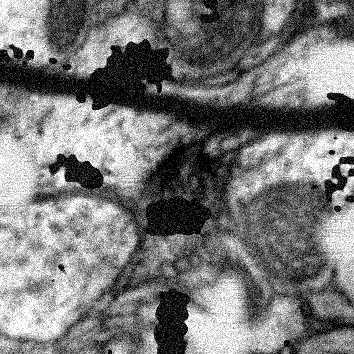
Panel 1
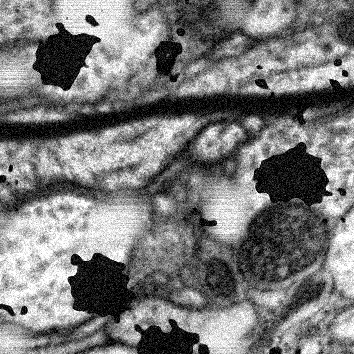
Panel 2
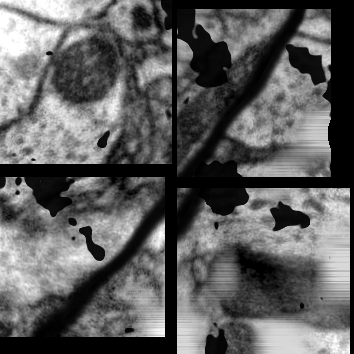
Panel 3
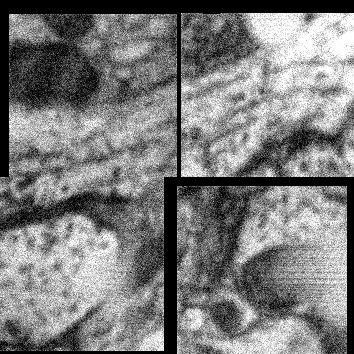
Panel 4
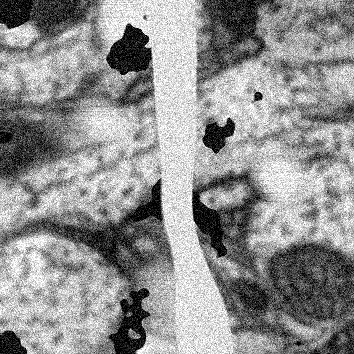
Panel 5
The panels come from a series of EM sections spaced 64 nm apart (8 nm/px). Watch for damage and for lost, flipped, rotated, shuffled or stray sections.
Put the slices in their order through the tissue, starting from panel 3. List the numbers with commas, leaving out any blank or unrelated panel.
3, 4, 1, 2, 5

